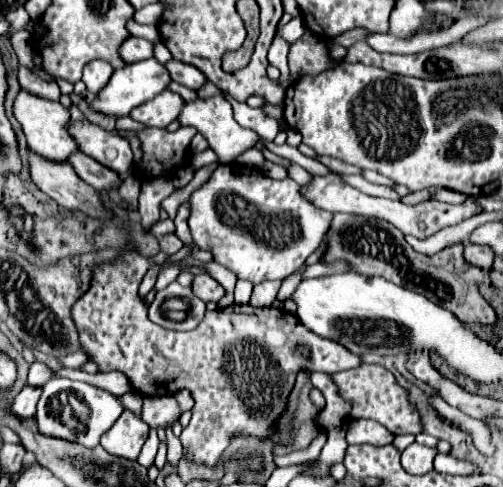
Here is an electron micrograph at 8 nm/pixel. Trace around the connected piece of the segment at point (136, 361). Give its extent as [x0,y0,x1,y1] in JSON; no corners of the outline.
[70,247,422,469]

